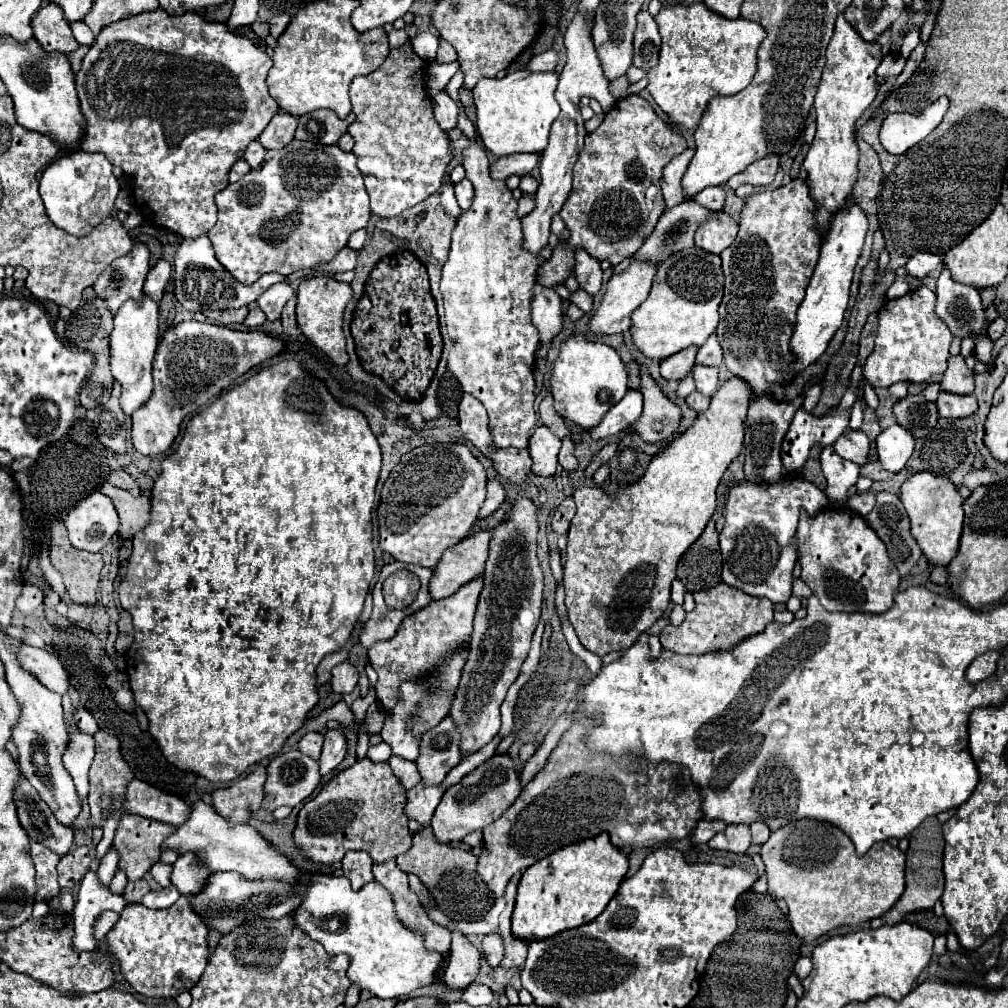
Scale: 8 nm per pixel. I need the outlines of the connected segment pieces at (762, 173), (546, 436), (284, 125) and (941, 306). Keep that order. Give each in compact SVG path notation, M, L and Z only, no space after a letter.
M770 154L770 156L764 156L760 158L758 162L752 162L750 168L742 170L740 174L732 176L732 180L728 182L728 186L732 190L736 190L738 186L742 184L752 184L752 186L768 186L774 176L776 176L776 170L780 166L780 156L778 154Z
M538 426L534 428L532 436L530 436L530 444L528 444L528 452L530 452L530 458L532 458L532 472L536 476L554 476L556 472L556 466L558 466L558 452L560 452L560 438L556 438L546 426Z
M278 112L274 116L274 120L262 132L262 136L258 138L258 142L266 150L280 150L280 148L288 146L294 140L296 124L298 124L298 118L296 116L292 116L288 112Z
M942 270L940 272L940 278L938 278L938 286L936 286L936 296L938 296L938 304L936 304L936 312L938 316L950 326L950 332L958 338L964 338L964 336L972 336L976 340L976 354L978 358L988 364L990 356L992 356L992 340L990 338L980 338L980 330L982 330L982 324L986 320L984 316L984 308L982 308L982 302L980 302L980 292L976 288L970 288L966 284L958 284L950 278L950 270Z

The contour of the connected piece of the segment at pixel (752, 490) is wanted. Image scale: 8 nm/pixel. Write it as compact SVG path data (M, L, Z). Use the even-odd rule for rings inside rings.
M798 476L784 478L778 484L754 484L744 480L740 486L734 486L728 494L726 524L720 532L720 550L724 558L722 580L750 596L788 602L792 594L792 570L796 566L794 532L798 528L800 508L818 512L818 508L826 504L826 494Z

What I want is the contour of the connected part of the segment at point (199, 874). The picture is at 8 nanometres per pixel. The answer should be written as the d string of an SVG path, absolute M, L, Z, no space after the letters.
M180 856L170 872L170 882L178 888L180 894L188 896L190 892L196 892L202 888L202 880L206 880L210 872L202 868L200 864L194 864L194 856Z

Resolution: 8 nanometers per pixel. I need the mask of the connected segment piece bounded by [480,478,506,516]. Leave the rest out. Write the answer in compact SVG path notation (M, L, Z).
M496 478L488 480L488 496L484 500L484 508L480 510L480 516L488 516L494 508L498 508L502 504L504 496L506 496L504 484L500 480L496 480Z

